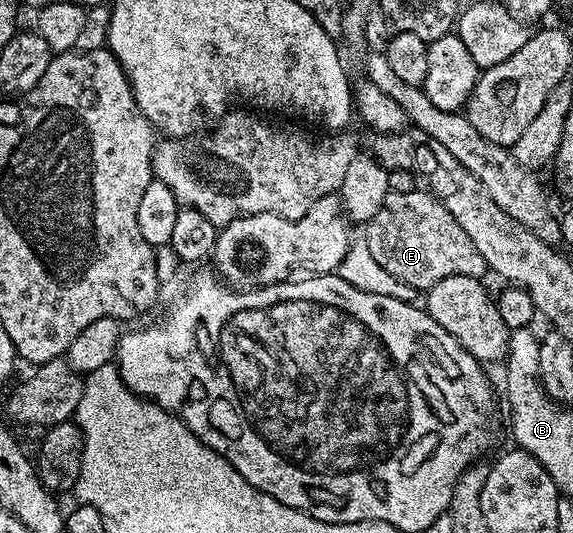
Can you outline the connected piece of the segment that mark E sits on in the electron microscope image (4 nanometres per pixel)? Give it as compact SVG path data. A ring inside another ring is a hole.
M416 188L413 192L385 196L381 212L365 223L369 252L373 252L377 264L381 264L385 272L397 276L397 280L405 280L405 284L417 292L430 290L433 284L445 280L445 276L464 274L482 279L488 268L481 252L477 252L473 240L469 240L461 224L457 224L442 201L434 193L424 190Z

